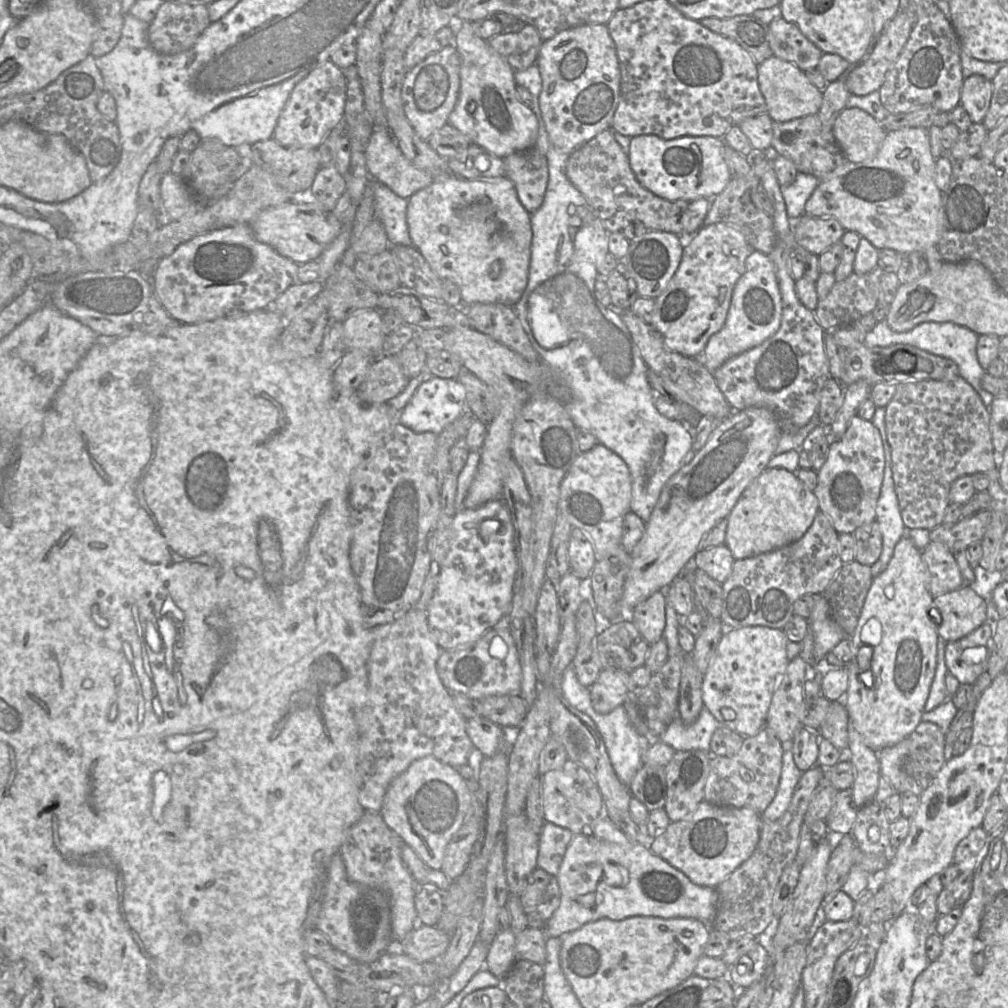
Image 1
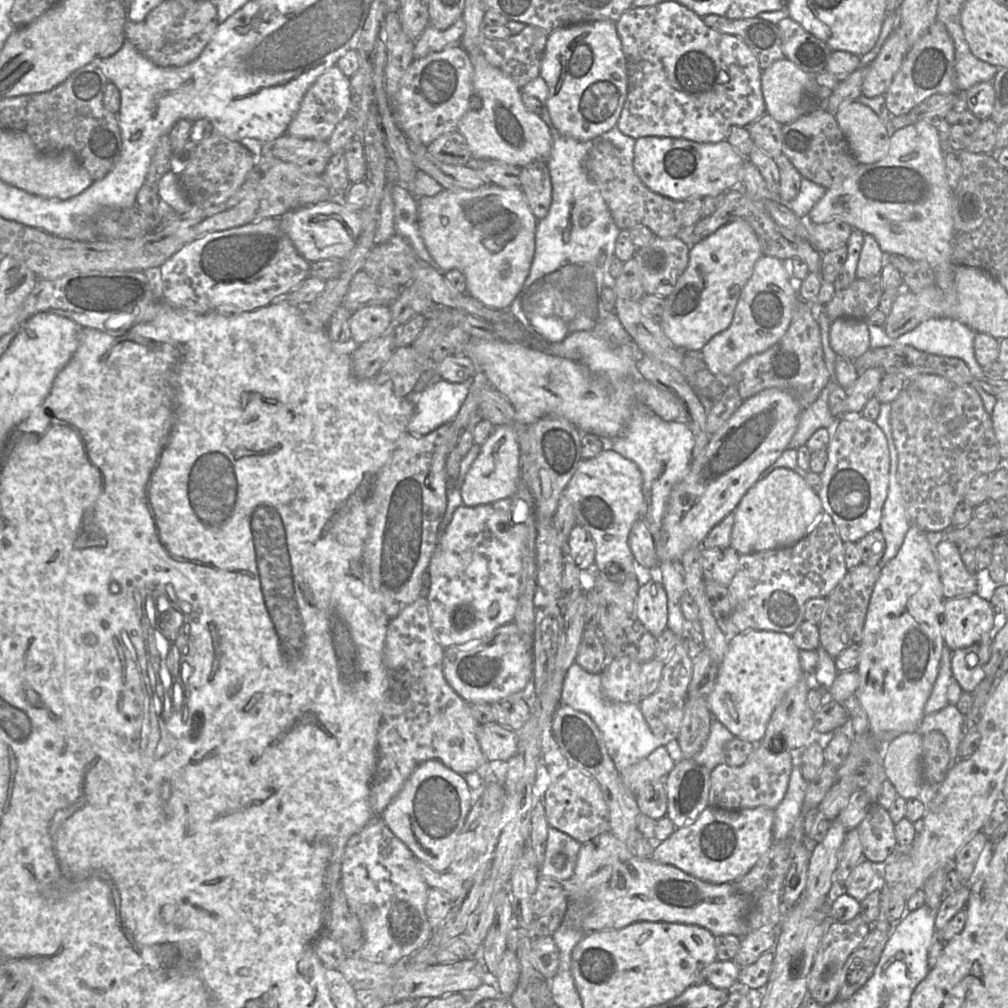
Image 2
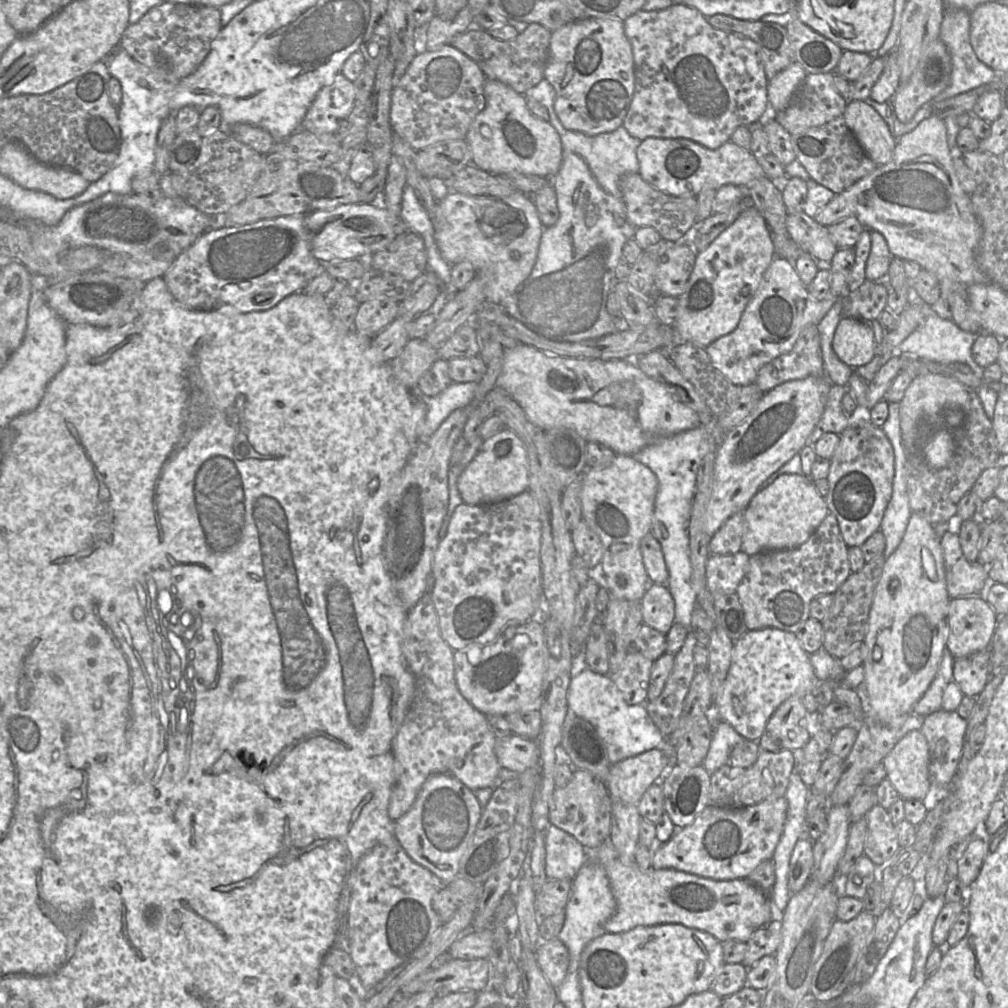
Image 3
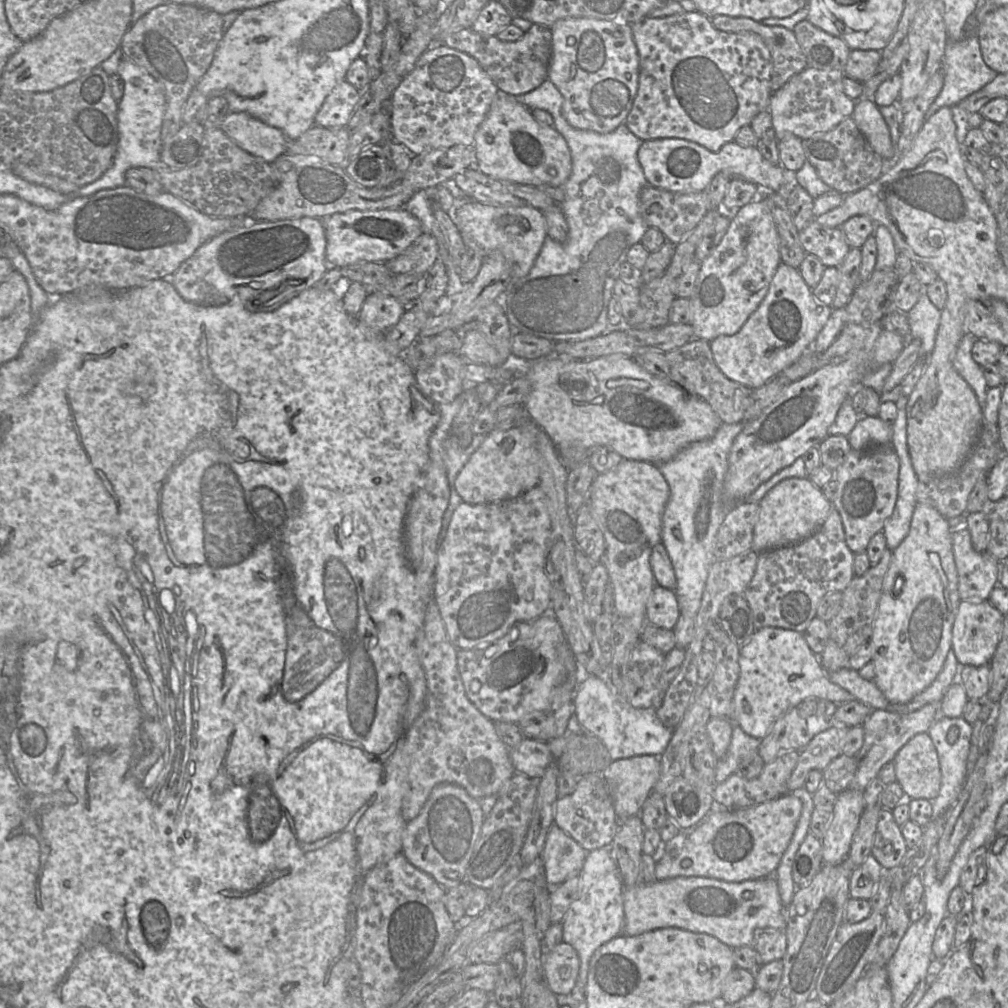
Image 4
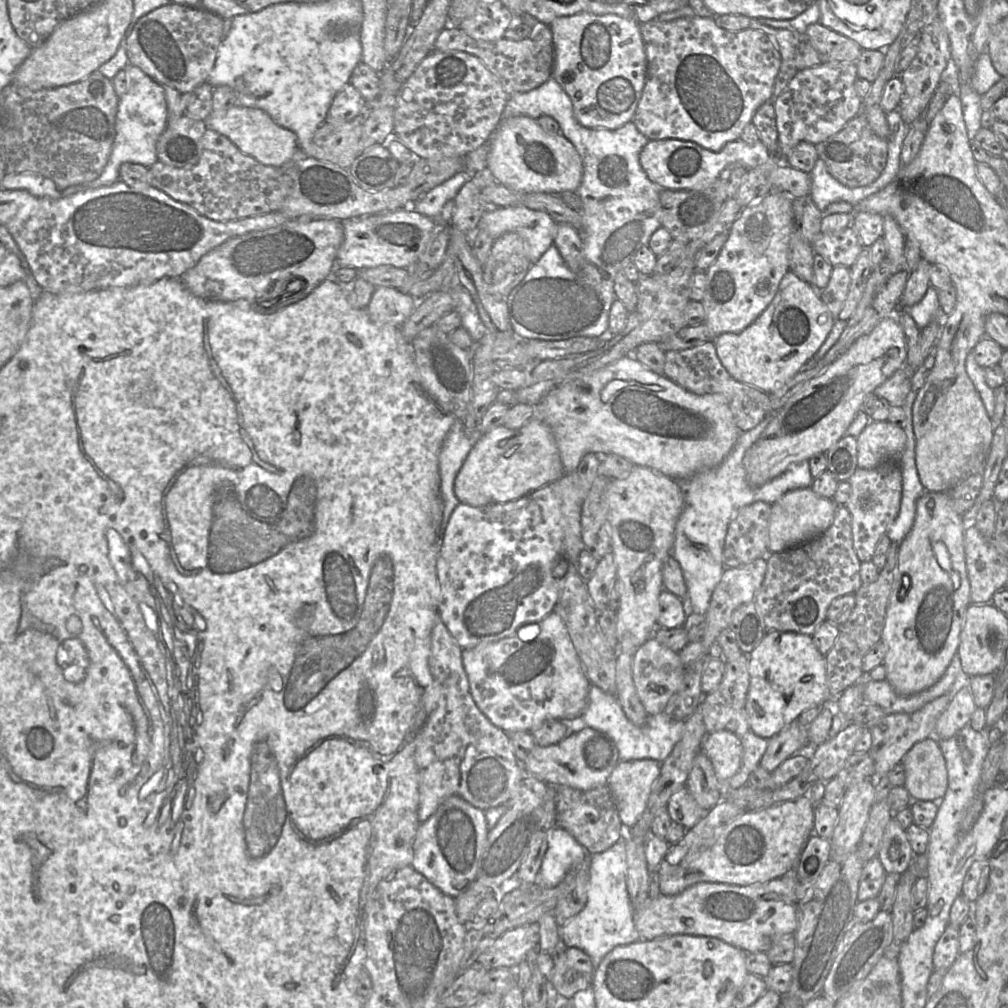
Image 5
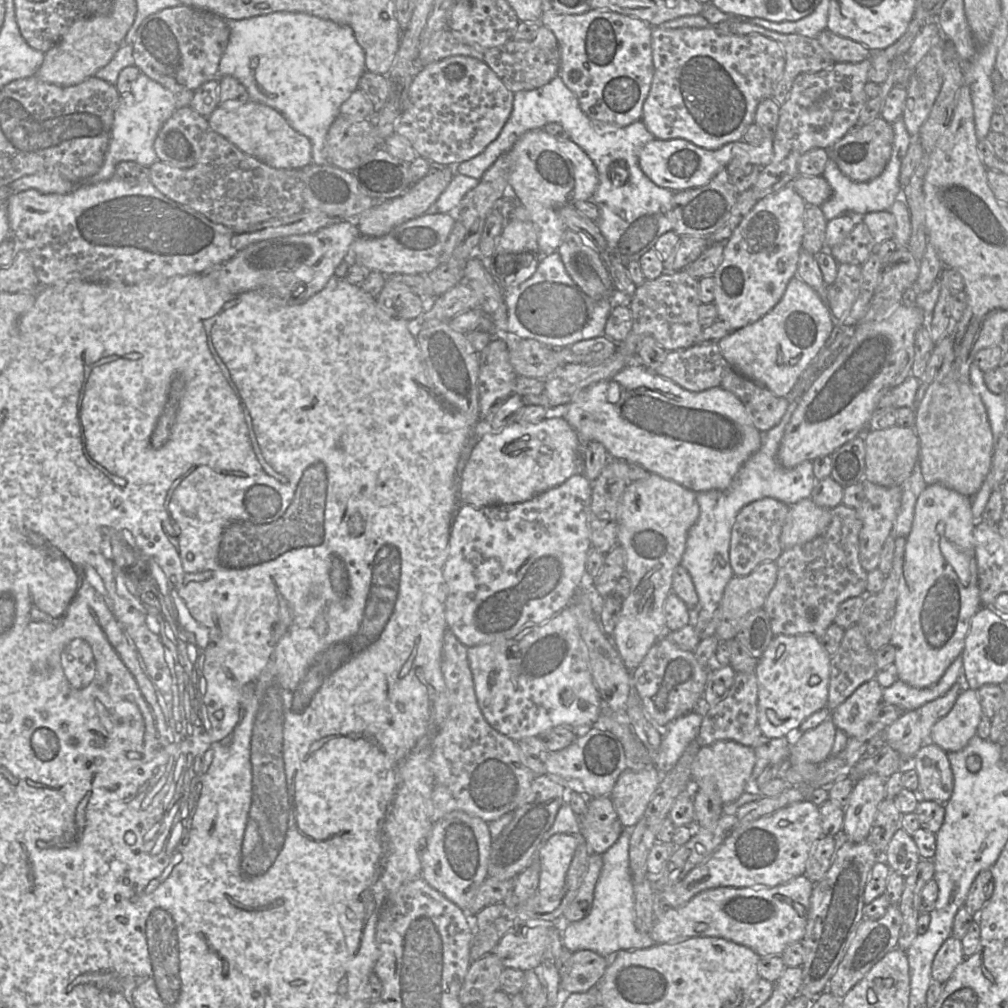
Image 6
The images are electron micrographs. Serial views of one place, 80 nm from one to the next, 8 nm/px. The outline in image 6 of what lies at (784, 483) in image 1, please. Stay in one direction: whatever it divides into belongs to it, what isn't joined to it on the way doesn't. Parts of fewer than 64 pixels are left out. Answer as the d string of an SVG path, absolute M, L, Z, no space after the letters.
M811 498L790 505L780 535L782 548L787 550L821 535L831 522L830 510L816 505Z

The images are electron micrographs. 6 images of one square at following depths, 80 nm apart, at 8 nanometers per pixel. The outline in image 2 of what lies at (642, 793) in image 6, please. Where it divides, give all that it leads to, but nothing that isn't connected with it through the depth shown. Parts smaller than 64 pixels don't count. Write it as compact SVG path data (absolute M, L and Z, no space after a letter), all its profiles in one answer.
M660 745L637 763L620 772L620 775L624 785L634 794L647 782L664 779L674 764L666 747Z

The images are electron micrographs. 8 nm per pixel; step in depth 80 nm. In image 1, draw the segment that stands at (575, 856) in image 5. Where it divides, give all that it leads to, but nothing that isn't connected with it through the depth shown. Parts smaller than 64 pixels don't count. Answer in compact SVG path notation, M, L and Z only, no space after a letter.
M545 822L539 835L537 866L556 876L573 833L551 822Z

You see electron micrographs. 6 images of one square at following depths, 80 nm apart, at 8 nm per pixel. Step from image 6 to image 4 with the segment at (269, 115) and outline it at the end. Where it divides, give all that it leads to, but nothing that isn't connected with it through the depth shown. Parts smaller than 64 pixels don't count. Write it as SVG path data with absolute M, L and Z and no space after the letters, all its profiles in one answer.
M229 113L219 128L241 149L267 163L287 151L289 141L281 130L247 113Z

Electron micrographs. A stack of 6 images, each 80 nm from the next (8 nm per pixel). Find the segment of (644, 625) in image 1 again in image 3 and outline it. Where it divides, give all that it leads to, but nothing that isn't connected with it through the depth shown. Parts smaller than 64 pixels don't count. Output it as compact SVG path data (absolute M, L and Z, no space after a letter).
M655 583L641 599L644 624L667 635L675 623L675 601L667 585Z

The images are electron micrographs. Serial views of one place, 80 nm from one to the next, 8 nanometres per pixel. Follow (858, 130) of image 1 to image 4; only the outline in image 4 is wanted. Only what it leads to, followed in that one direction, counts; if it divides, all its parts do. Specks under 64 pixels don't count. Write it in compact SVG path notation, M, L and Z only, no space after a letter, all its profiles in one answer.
M855 100L851 118L871 148L884 160L894 154L889 128L878 106L870 100Z

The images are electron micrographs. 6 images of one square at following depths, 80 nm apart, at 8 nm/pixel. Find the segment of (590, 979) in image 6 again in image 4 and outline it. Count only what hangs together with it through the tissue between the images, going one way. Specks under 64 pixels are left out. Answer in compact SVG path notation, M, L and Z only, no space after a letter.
M561 942L541 955L544 981L553 993L567 995L573 990L580 970L577 951L569 944Z

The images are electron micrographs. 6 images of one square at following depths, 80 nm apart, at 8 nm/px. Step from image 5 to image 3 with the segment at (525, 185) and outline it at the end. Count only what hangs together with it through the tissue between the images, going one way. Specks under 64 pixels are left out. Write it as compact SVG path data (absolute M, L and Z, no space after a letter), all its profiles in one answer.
M487 79L484 96L485 108L476 116L465 138L472 153L472 165L494 175L555 176L562 164L562 143L551 123L534 116L526 97L499 81Z

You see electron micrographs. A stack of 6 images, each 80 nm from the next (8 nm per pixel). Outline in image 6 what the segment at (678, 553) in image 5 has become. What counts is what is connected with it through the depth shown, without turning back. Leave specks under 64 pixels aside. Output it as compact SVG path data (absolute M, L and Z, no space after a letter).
M799 400L791 401L781 421L775 427L761 432L760 448L743 464L728 488L696 493L700 513L688 532L681 564L691 575L698 594L700 609L717 608L726 585L734 576L729 549L732 527L741 509L751 502L766 497L774 498L787 505L811 498L812 490L818 481L814 476L812 461L806 460L792 468L786 468L779 463L777 458L786 425L798 403Z

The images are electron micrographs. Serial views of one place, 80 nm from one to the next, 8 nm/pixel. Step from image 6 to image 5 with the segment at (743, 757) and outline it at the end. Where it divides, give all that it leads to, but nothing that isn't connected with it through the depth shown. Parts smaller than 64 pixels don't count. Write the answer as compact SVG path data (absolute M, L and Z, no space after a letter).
M719 730L707 734L701 752L711 761L720 783L728 782L740 769L743 747L734 733Z

